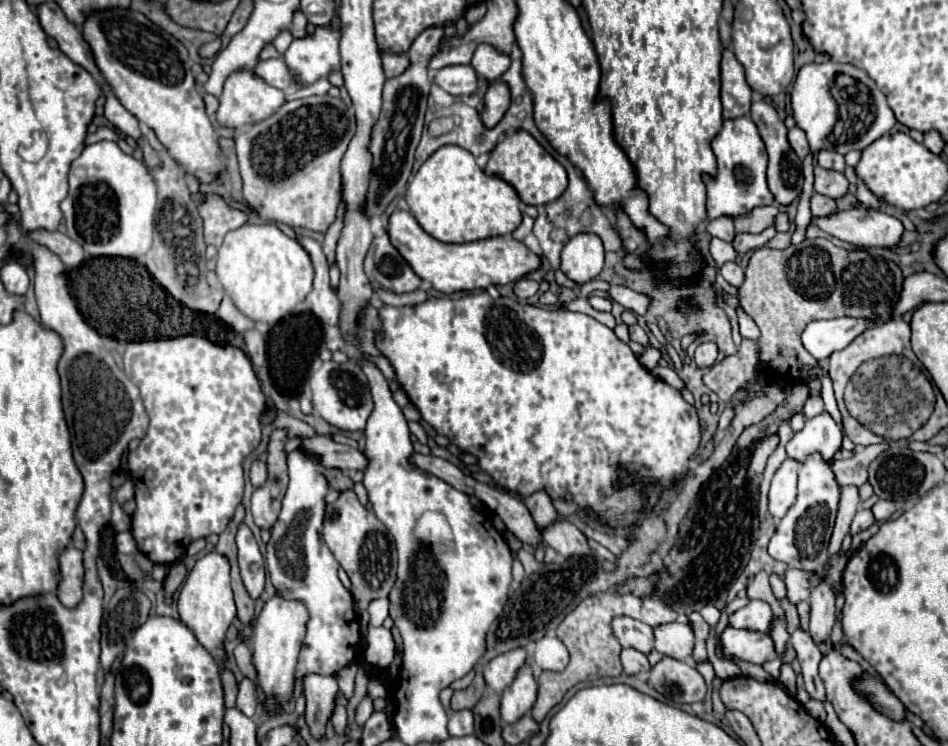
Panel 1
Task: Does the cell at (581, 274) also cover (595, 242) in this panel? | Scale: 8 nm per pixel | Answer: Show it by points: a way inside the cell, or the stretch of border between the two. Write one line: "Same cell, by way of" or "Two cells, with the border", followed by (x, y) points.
Same cell, by way of (581, 272), (594, 256)

